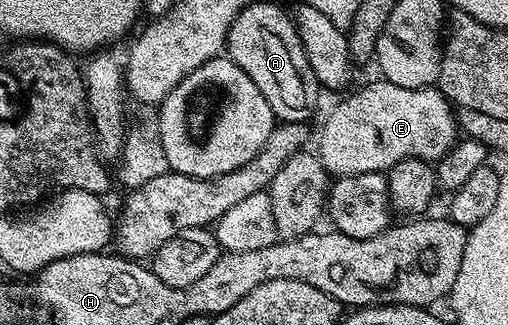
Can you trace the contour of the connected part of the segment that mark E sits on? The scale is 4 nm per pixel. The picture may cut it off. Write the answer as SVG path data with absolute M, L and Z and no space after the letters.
M376 80L343 98L321 129L321 165L334 178L380 173L408 157L436 163L459 140L454 106L440 88L412 89Z

